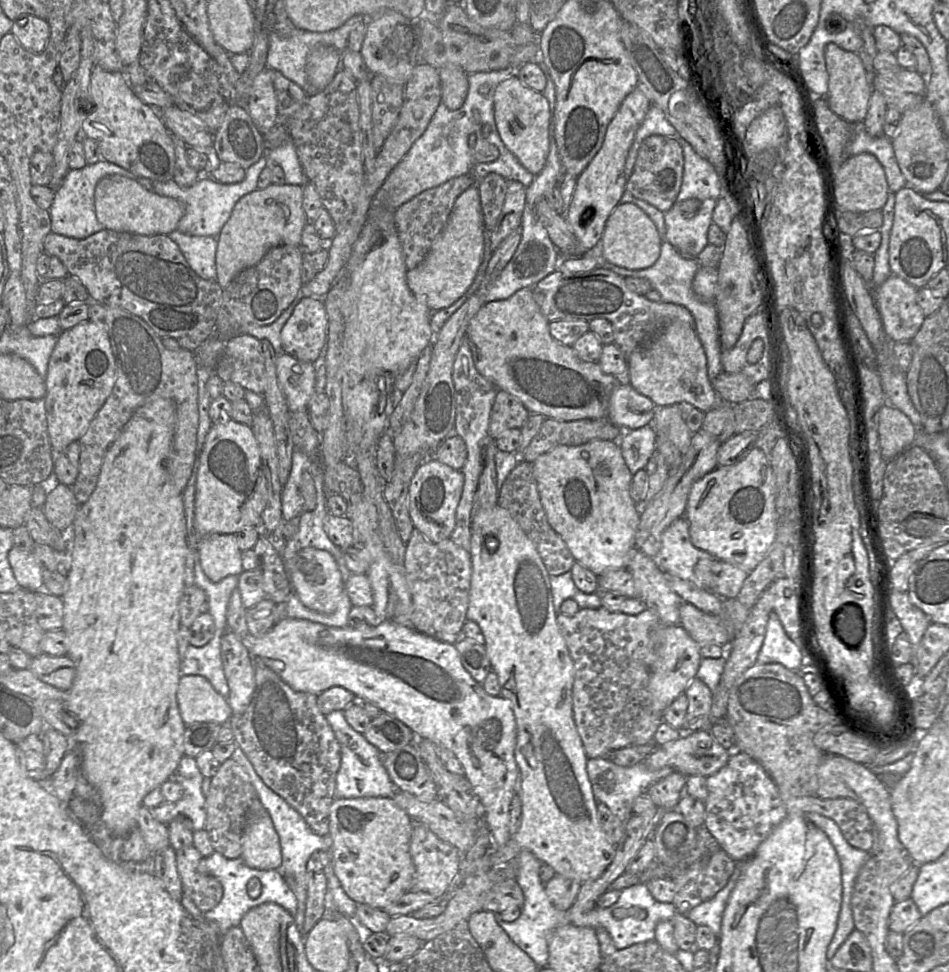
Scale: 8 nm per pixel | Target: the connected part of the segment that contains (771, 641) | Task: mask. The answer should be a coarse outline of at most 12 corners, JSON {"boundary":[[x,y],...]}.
{"boundary":[[772,611],[756,662],[799,671],[801,648]]}

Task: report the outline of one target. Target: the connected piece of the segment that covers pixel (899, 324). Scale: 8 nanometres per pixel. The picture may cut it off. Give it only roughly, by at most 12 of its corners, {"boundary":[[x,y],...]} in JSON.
{"boundary":[[895,274],[873,290],[885,334],[910,342],[925,315]]}

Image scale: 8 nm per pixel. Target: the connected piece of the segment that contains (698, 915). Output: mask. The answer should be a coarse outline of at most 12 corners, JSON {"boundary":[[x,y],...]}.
{"boundary":[[735,870],[712,899],[684,913],[697,926],[718,936],[723,913],[739,877]]}

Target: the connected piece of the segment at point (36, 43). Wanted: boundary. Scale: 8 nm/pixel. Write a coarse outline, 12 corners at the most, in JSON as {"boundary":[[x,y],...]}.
{"boundary":[[25,14],[10,32],[27,51],[40,53],[49,40],[43,18]]}

